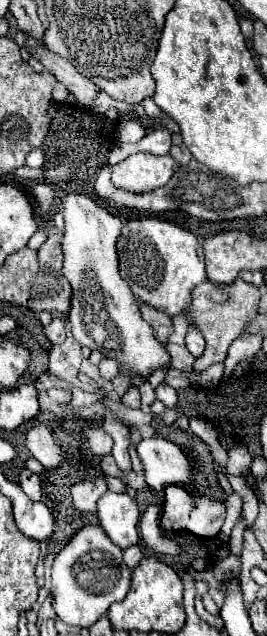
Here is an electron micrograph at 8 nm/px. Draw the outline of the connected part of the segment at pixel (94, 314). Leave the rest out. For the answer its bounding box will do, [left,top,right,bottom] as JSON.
[62,194,170,396]

